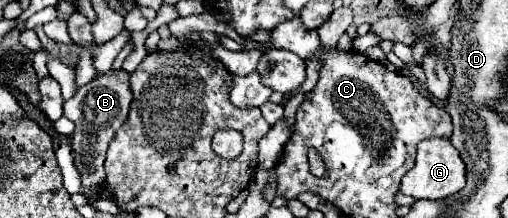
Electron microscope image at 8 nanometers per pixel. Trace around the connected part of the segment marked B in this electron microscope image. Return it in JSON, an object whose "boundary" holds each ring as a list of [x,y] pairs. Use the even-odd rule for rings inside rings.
{"boundary":[[[109,70],[105,74],[99,74],[89,84],[77,88],[75,96],[65,102],[65,116],[75,122],[77,132],[71,134],[71,148],[73,148],[73,162],[81,172],[83,180],[83,194],[89,198],[97,198],[99,186],[105,182],[105,152],[109,142],[113,140],[113,134],[125,124],[129,116],[129,106],[133,100],[133,92],[129,86],[129,72],[121,70]]]}

